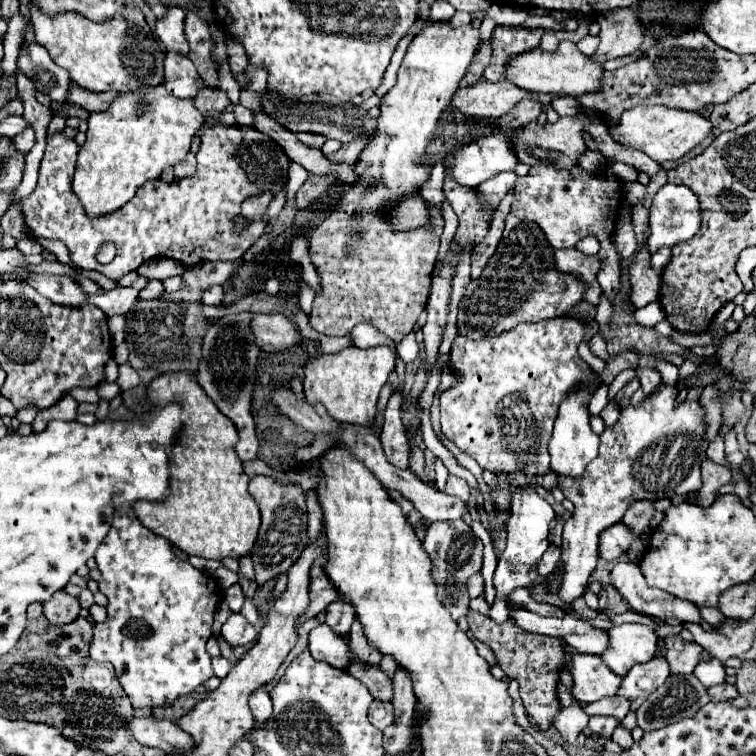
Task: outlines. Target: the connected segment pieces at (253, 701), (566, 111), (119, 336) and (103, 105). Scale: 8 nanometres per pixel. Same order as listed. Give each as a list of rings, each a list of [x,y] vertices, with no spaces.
[[[264,688],[252,692],[252,696],[250,696],[250,710],[252,710],[254,718],[256,718],[256,726],[258,728],[268,724],[268,720],[272,716],[272,702],[270,702],[270,696],[268,696],[268,692]]]
[[[554,98],[552,106],[560,116],[576,116],[576,112],[578,112],[578,100],[576,98]]]
[[[114,315],[107,319],[107,324],[112,337],[113,345],[118,346],[125,339],[125,327],[127,320],[122,315]]]
[[[70,86],[70,98],[68,102],[72,104],[78,104],[90,112],[100,112],[100,110],[108,110],[110,102],[114,102],[114,98],[120,96],[118,92],[104,92],[104,94],[96,94],[96,92],[90,92],[90,90],[84,90],[84,88],[78,88],[78,86]]]

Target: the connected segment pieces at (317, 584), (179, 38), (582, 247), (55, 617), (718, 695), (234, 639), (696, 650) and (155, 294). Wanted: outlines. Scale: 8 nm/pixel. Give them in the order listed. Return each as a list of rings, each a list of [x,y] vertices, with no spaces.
[[[316,562],[312,564],[310,578],[312,578],[312,582],[310,582],[310,606],[308,606],[306,614],[300,618],[300,622],[308,620],[308,618],[312,618],[316,614],[320,614],[330,602],[334,602],[334,600],[340,598],[340,594],[336,594],[336,588],[332,586],[332,580],[326,578],[324,568],[318,566]]]
[[[172,10],[164,18],[156,20],[156,32],[164,42],[166,50],[176,50],[188,56],[188,42],[184,38],[184,10]]]
[[[588,236],[588,238],[582,238],[582,240],[576,244],[576,248],[578,248],[580,252],[592,256],[592,254],[598,254],[598,250],[600,250],[600,242],[598,242],[598,238]]]
[[[64,590],[56,592],[52,600],[44,602],[44,616],[54,624],[54,626],[64,626],[74,622],[80,616],[80,602],[76,596],[64,594]]]
[[[720,684],[720,686],[712,686],[708,688],[708,694],[712,696],[714,702],[722,702],[722,700],[732,700],[738,696],[738,690],[734,684]]]
[[[232,614],[224,622],[220,634],[224,636],[224,640],[230,646],[246,646],[246,644],[252,644],[256,640],[256,636],[258,636],[258,632],[254,630],[254,626],[244,616],[240,616],[240,614]]]
[[[666,636],[664,644],[672,674],[690,674],[704,652],[702,646],[696,646],[696,642],[686,642],[680,636]]]
[[[152,280],[152,282],[148,282],[148,286],[145,286],[140,292],[140,296],[144,298],[144,300],[160,300],[162,298],[162,292],[164,292],[164,288],[162,288],[162,282],[160,280]]]

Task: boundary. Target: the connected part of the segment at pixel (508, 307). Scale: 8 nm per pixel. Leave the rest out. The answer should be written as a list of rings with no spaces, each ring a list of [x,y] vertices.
[[[510,214],[494,256],[488,260],[482,276],[468,284],[460,302],[458,334],[468,338],[496,336],[520,322],[564,316],[570,308],[580,304],[584,300],[586,284],[582,278],[576,278],[576,274],[562,274],[556,270],[552,254],[554,250],[548,246],[540,226]]]

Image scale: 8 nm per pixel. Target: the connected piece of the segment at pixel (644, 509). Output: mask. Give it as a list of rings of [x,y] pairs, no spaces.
[[[642,500],[642,502],[632,502],[632,506],[628,508],[628,512],[624,514],[624,518],[622,518],[622,522],[626,524],[626,526],[630,526],[636,534],[644,534],[644,532],[648,532],[650,528],[650,518],[654,516],[654,504],[656,502],[652,502],[652,500]]]

